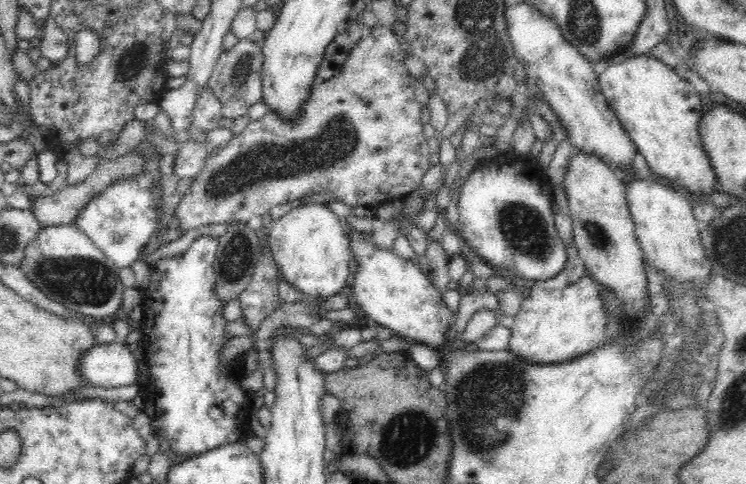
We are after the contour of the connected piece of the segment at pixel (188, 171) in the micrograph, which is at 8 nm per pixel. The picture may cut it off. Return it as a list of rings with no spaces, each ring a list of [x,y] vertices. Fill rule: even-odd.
[[[192,138],[181,142],[174,156],[172,172],[184,180],[196,178],[202,168],[204,168],[208,158],[209,149],[205,143],[195,141]]]

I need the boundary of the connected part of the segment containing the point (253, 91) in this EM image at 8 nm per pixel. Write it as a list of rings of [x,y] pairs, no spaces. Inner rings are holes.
[[[249,37],[241,38],[232,48],[223,49],[209,78],[211,93],[221,102],[225,118],[235,119],[247,114],[252,103],[262,99],[262,72],[264,55],[260,44]]]

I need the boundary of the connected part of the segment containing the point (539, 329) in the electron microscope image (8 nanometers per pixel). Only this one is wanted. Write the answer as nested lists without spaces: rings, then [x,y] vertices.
[[[588,273],[560,289],[544,289],[534,284],[514,316],[509,350],[527,362],[540,364],[564,362],[599,348],[606,338],[608,324],[602,287]]]

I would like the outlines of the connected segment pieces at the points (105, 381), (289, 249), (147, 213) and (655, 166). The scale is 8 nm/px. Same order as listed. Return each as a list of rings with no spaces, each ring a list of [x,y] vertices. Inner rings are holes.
[[[94,343],[88,352],[82,352],[78,360],[77,374],[87,384],[116,388],[135,382],[139,364],[124,344]]]
[[[308,203],[292,208],[270,226],[271,254],[280,274],[306,297],[317,298],[318,302],[346,289],[351,253],[348,235],[342,232],[342,223],[327,204]]]
[[[134,173],[113,180],[101,193],[93,194],[72,223],[120,269],[132,266],[141,258],[143,249],[158,230],[159,216],[152,193],[138,185],[138,176]]]
[[[647,53],[603,66],[597,79],[606,104],[652,172],[670,178],[670,182],[688,196],[719,190],[700,142],[697,126],[704,105],[694,86],[678,77],[673,67],[658,62]]]

